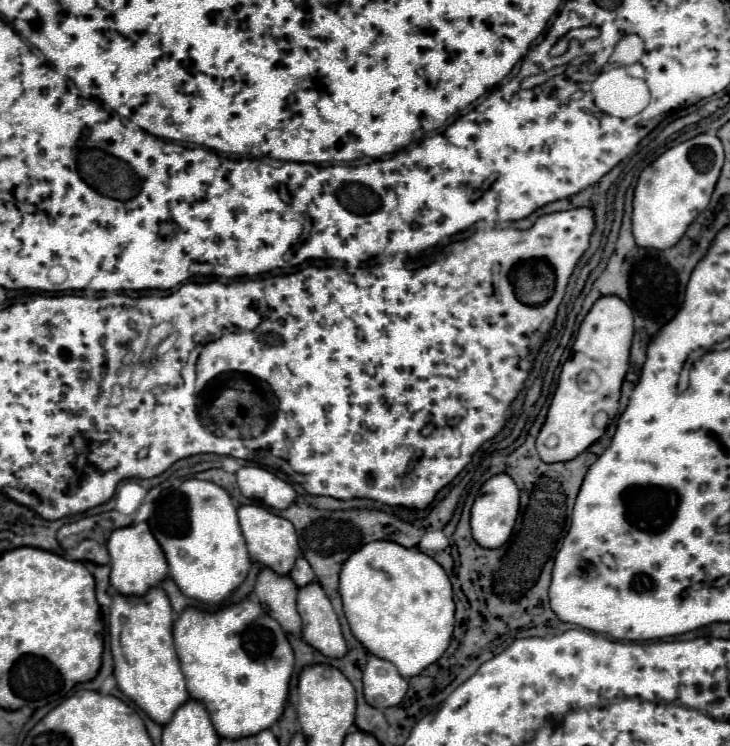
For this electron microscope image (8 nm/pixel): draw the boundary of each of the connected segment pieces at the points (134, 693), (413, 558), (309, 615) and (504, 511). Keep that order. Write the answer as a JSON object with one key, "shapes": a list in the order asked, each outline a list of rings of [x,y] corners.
{"shapes":[[[[158,586],[142,596],[114,594],[108,617],[110,650],[118,688],[134,700],[154,722],[166,724],[178,704],[188,700],[186,680],[172,642],[172,606]]],[[[374,540],[356,550],[340,572],[340,596],[352,634],[368,652],[386,656],[402,676],[416,676],[430,666],[452,636],[454,600],[442,566],[420,552],[390,540]]],[[[310,582],[298,590],[298,614],[302,616],[302,638],[310,646],[330,658],[346,654],[336,612],[318,582]]],[[[496,474],[482,484],[470,514],[472,536],[482,548],[500,548],[510,538],[518,516],[518,498],[518,488],[508,474]]]]}

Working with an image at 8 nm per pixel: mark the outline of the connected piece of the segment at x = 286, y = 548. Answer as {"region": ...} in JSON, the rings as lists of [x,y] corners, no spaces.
{"region":[[[260,504],[240,506],[238,518],[240,518],[242,534],[246,538],[246,546],[248,546],[252,560],[260,562],[262,566],[272,568],[278,574],[288,574],[298,554],[298,536],[296,536],[294,526],[286,518],[276,516],[274,512],[270,512],[266,506],[260,506]]]}

